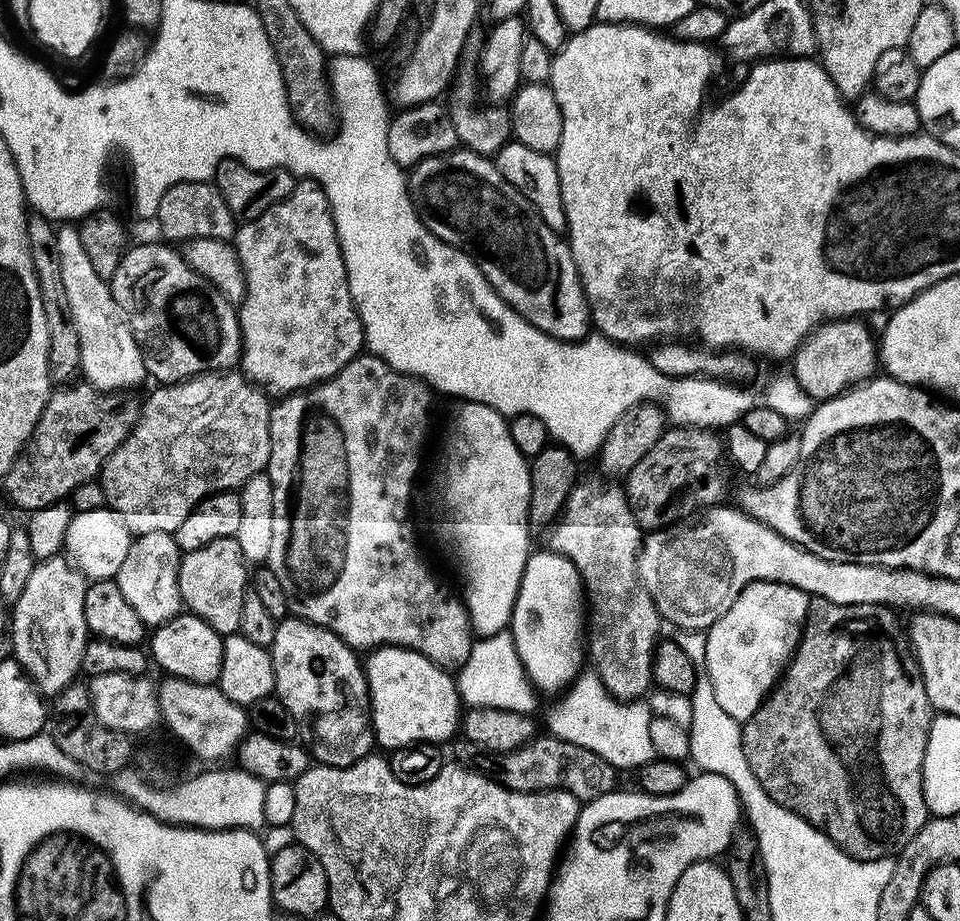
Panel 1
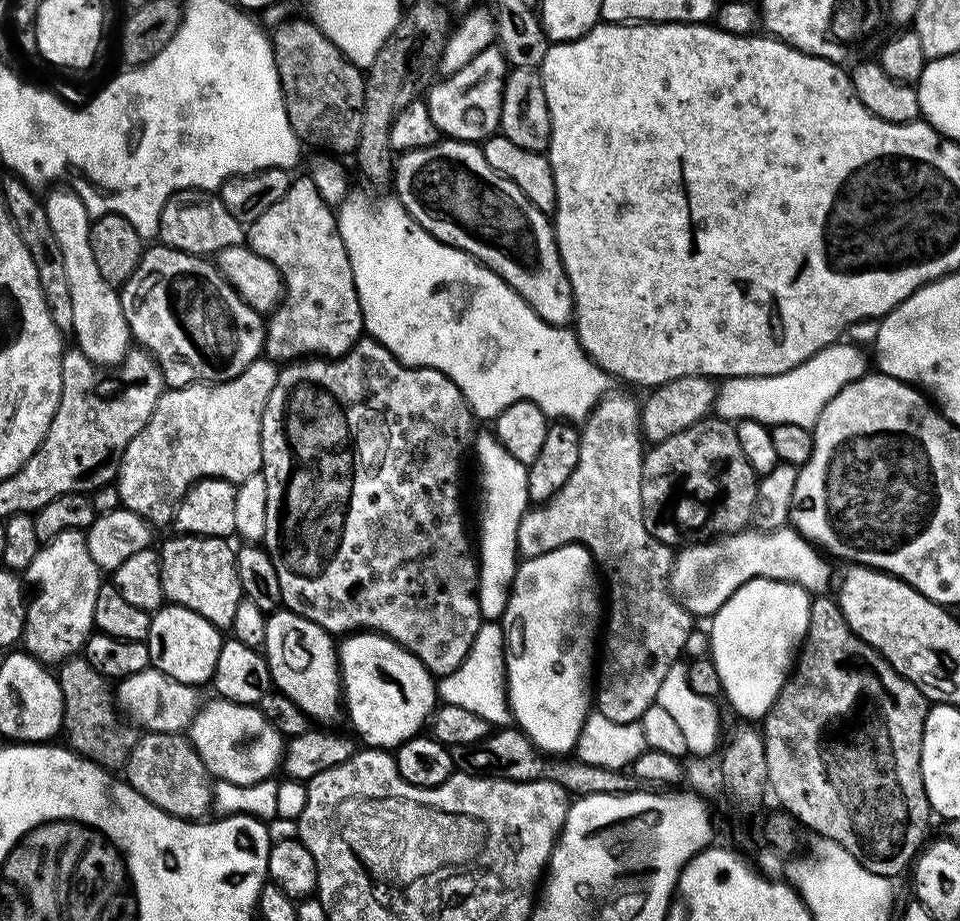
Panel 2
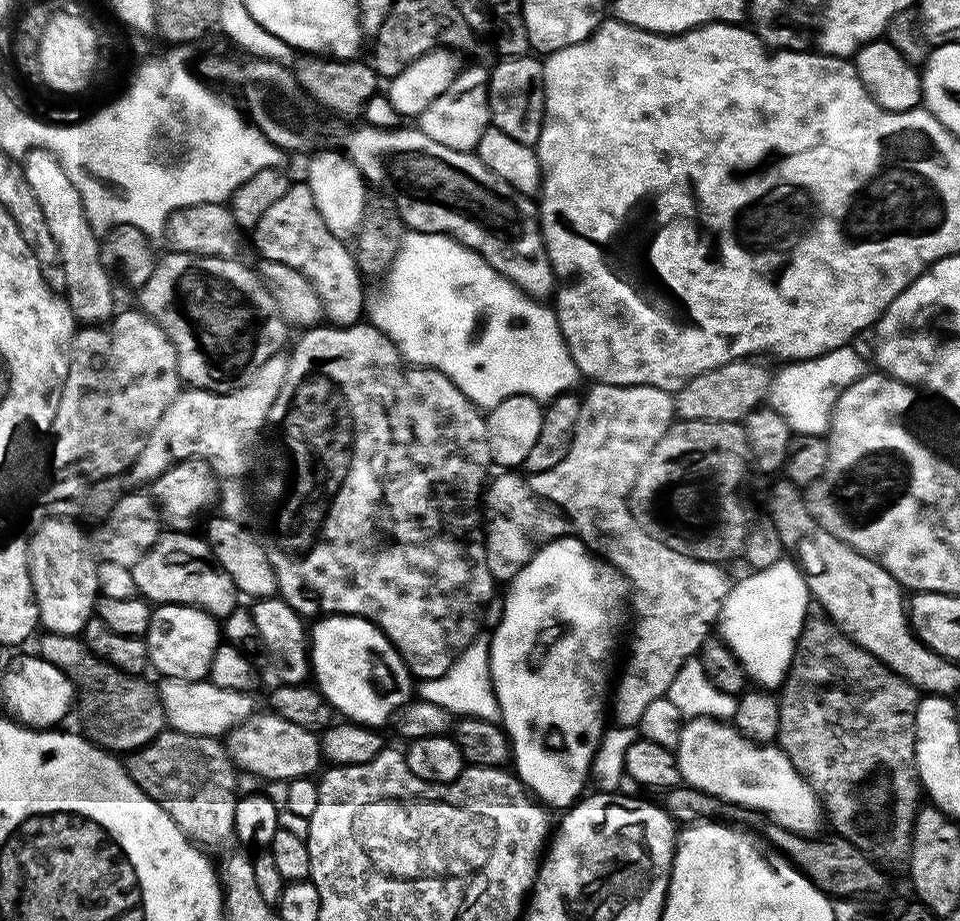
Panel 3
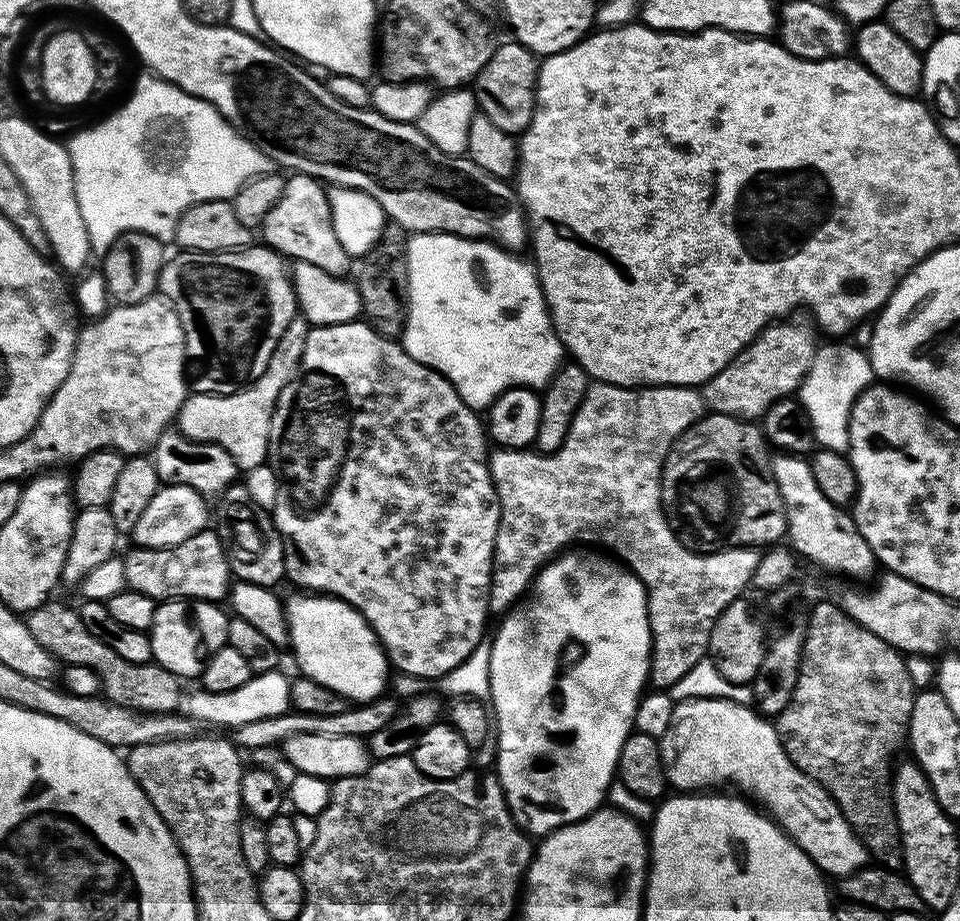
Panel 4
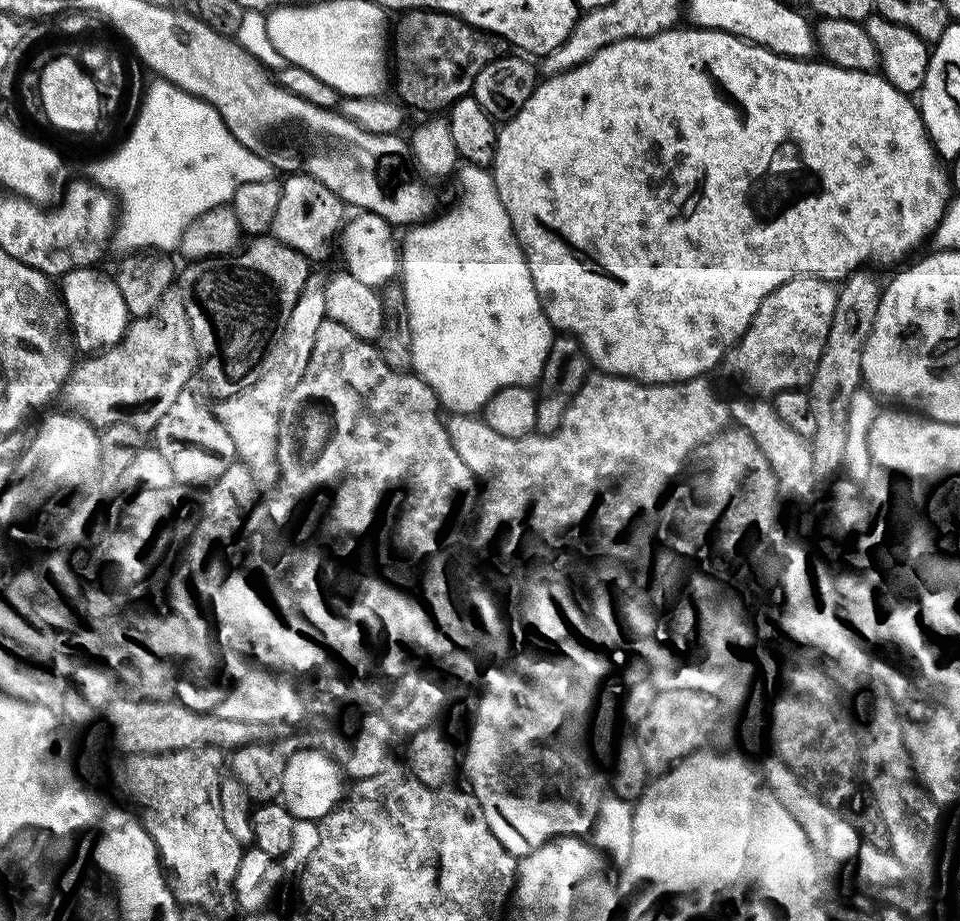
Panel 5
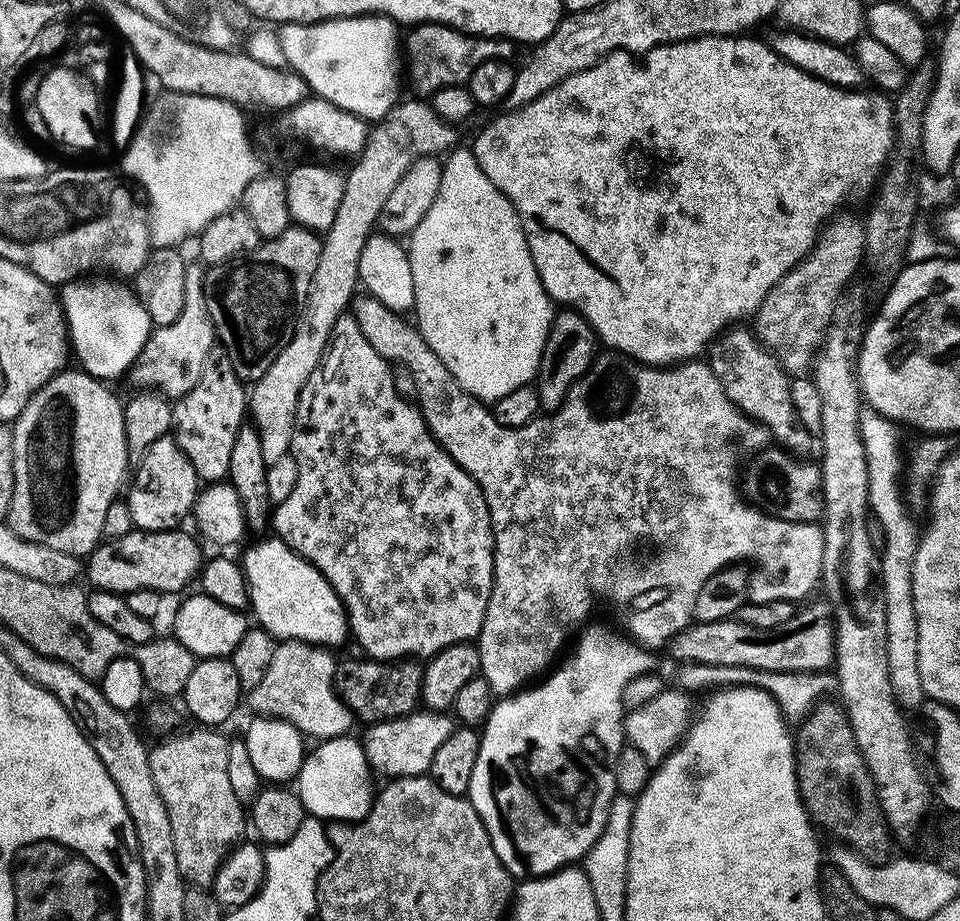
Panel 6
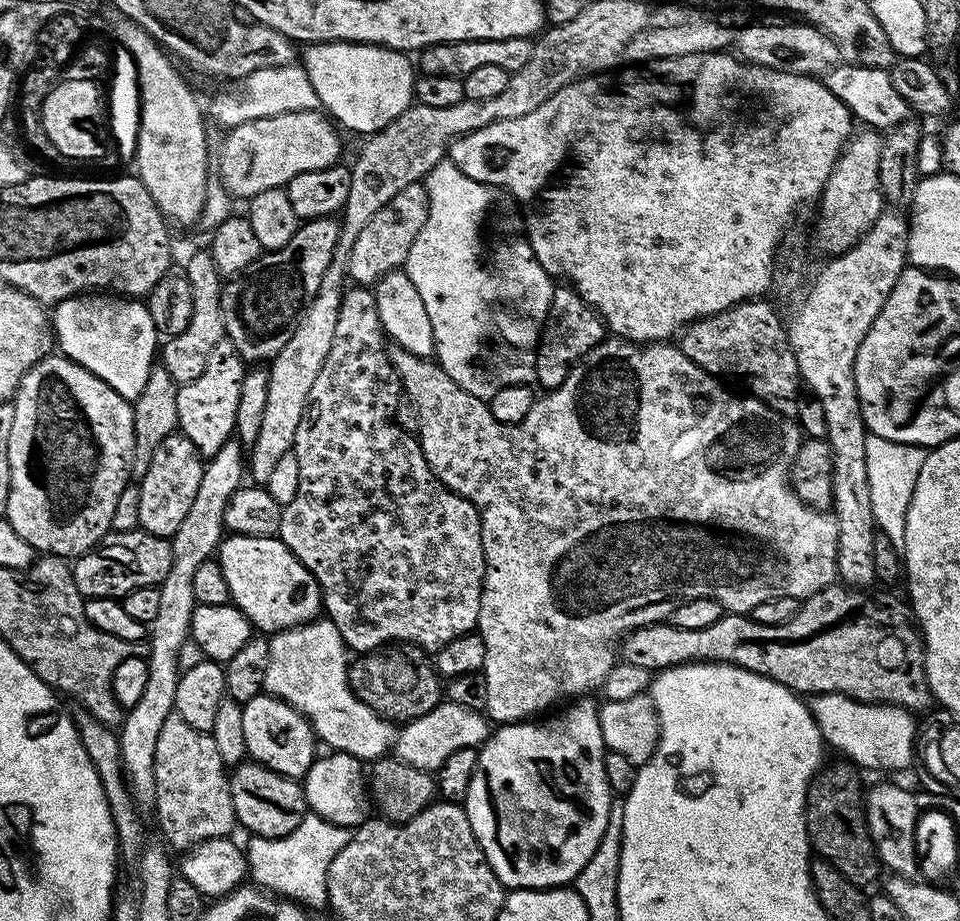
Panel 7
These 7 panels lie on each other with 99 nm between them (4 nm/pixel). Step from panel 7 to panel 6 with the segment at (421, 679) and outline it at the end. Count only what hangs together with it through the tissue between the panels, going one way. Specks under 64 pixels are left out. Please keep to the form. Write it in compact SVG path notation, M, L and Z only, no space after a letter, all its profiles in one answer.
M405 658L391 662L363 659L344 661L341 659L336 665L336 673L332 679L336 695L357 721L393 720L417 711L421 703L420 687L424 669L415 659Z

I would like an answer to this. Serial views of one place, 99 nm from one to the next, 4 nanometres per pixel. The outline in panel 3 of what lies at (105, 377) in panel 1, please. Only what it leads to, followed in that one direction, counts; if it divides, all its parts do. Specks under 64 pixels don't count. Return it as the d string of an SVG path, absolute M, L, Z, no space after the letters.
M33 150L28 153L27 156L25 156L22 160L23 166L24 166L24 173L26 174L26 178L30 178L30 187L34 190L34 195L38 197L38 203L42 206L42 214L46 214L46 223L50 226L50 234L54 238L54 242L56 243L55 251L57 253L60 252L60 264L62 267L64 267L64 280L66 283L69 284L70 287L76 288L81 284L80 293L77 294L75 304L74 304L74 311L79 317L81 321L84 322L96 322L99 320L96 320L99 318L99 316L104 316L103 318L108 318L113 315L114 307L112 308L112 292L110 289L108 289L108 272L106 269L104 269L104 264L102 261L100 261L100 248L102 252L102 244L99 244L98 241L98 234L95 230L91 228L90 222L87 221L86 218L86 210L83 208L83 202L82 198L79 197L78 190L74 188L74 183L70 182L70 179L67 178L65 170L63 170L62 166L59 164L59 162L55 159L55 157L52 156L51 152L46 151L39 151L39 150Z

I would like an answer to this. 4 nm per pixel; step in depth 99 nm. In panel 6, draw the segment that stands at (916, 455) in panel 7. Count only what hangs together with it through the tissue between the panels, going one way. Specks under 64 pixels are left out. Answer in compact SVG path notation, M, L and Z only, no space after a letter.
M863 407L860 412L860 433L867 452L868 474L868 505L871 515L880 520L884 531L885 548L881 551L881 584L883 586L884 609L887 622L887 664L891 674L891 688L895 696L896 704L906 712L917 711L925 702L924 687L921 674L918 673L918 628L917 615L914 614L913 600L913 558L919 544L918 530L916 532L907 508L901 485L898 486L900 468L902 472L902 460L900 464L900 450L898 440L894 432L895 423L885 416L878 414L873 408Z

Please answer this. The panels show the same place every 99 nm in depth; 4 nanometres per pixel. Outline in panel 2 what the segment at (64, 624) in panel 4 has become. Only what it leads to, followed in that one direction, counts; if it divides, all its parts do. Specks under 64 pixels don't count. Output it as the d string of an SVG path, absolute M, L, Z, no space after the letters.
M69 658L59 665L58 679L64 699L62 736L68 739L65 740L67 747L100 768L123 769L130 758L130 750L134 750L138 732L118 711L113 685L83 658Z

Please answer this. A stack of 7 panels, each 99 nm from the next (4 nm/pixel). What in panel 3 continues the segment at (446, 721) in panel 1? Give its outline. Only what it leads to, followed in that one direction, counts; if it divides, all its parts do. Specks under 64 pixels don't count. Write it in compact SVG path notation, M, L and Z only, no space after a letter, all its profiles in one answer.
M328 614L316 622L310 628L310 672L315 687L351 723L389 723L414 696L414 677L403 656L372 621L362 616Z

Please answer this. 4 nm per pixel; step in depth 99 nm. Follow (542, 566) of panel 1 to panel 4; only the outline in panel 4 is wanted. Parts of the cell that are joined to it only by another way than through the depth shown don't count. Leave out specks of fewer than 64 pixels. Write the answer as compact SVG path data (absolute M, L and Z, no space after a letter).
M568 550L549 560L536 575L527 599L519 606L513 607L501 619L505 620L501 622L496 636L491 637L490 701L492 700L493 709L491 708L491 711L494 713L494 732L495 728L497 732L494 772L500 778L504 800L508 804L508 812L513 822L521 832L532 838L543 838L549 832L555 832L557 828L577 824L605 803L608 789L617 779L616 767L618 758L622 754L622 742L626 742L626 738L634 730L636 708L640 705L640 697L646 692L644 683L645 686L649 683L650 673L654 668L652 631L648 621L648 595L644 592L644 584L633 574L632 569L621 563L619 559L609 558L604 554L591 556L588 552L591 551Z

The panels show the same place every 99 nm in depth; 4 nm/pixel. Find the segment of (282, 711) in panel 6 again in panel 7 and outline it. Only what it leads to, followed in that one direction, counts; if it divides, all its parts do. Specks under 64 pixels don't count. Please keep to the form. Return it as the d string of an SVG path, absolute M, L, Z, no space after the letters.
M317 618L309 624L277 632L268 645L270 666L266 666L264 692L299 710L311 722L315 739L321 745L329 744L329 749L356 756L362 762L381 759L387 753L384 751L393 747L393 725L370 710L370 706L350 690L350 656L342 634L338 634L338 626L334 626L332 620Z

